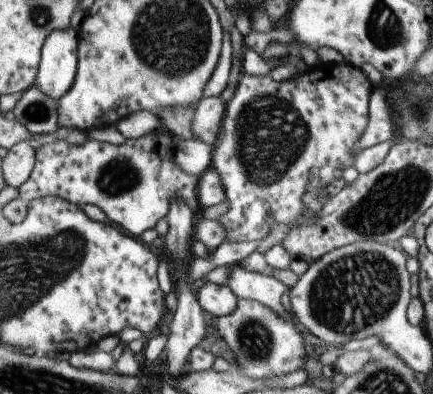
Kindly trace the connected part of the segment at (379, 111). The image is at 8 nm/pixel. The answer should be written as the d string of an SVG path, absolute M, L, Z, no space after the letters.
M373 86L368 101L368 123L364 133L360 135L360 139L354 145L354 154L360 149L373 147L378 143L389 141L392 137L392 121L390 121L390 113L388 113L388 105L383 97L384 92Z

